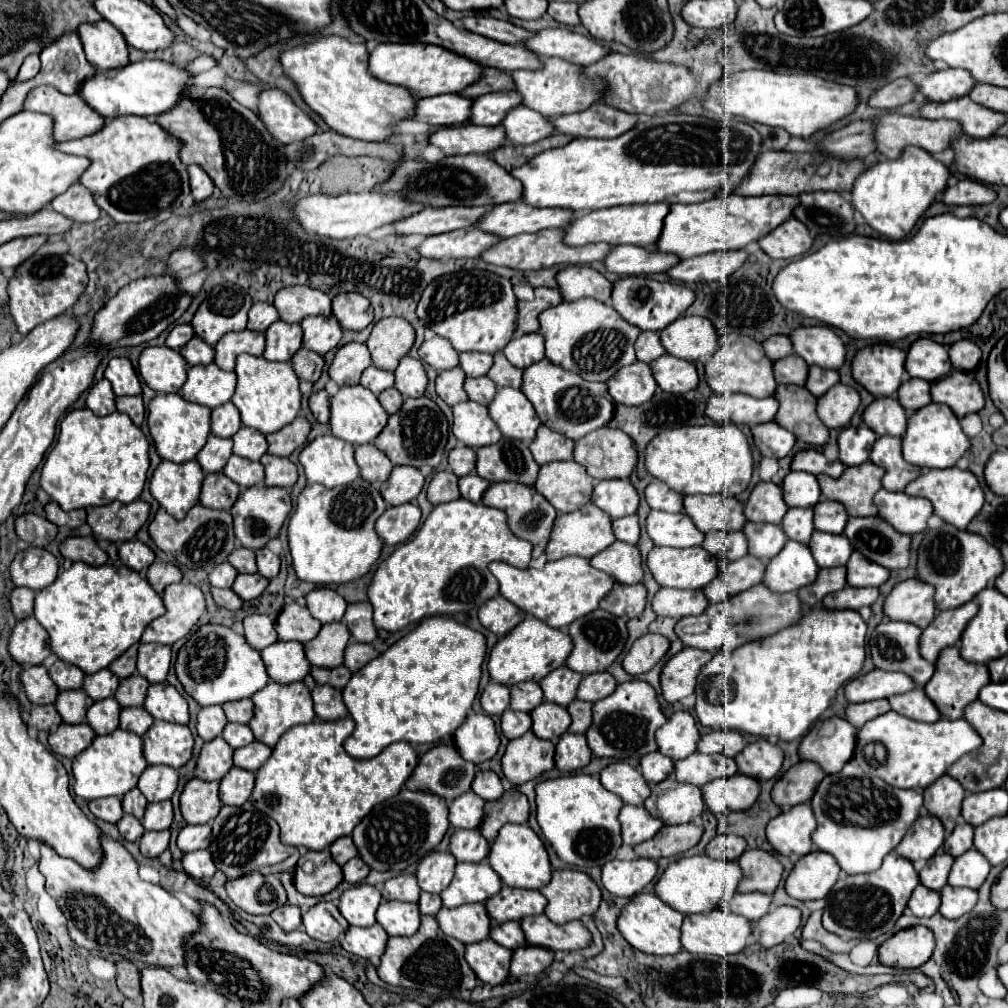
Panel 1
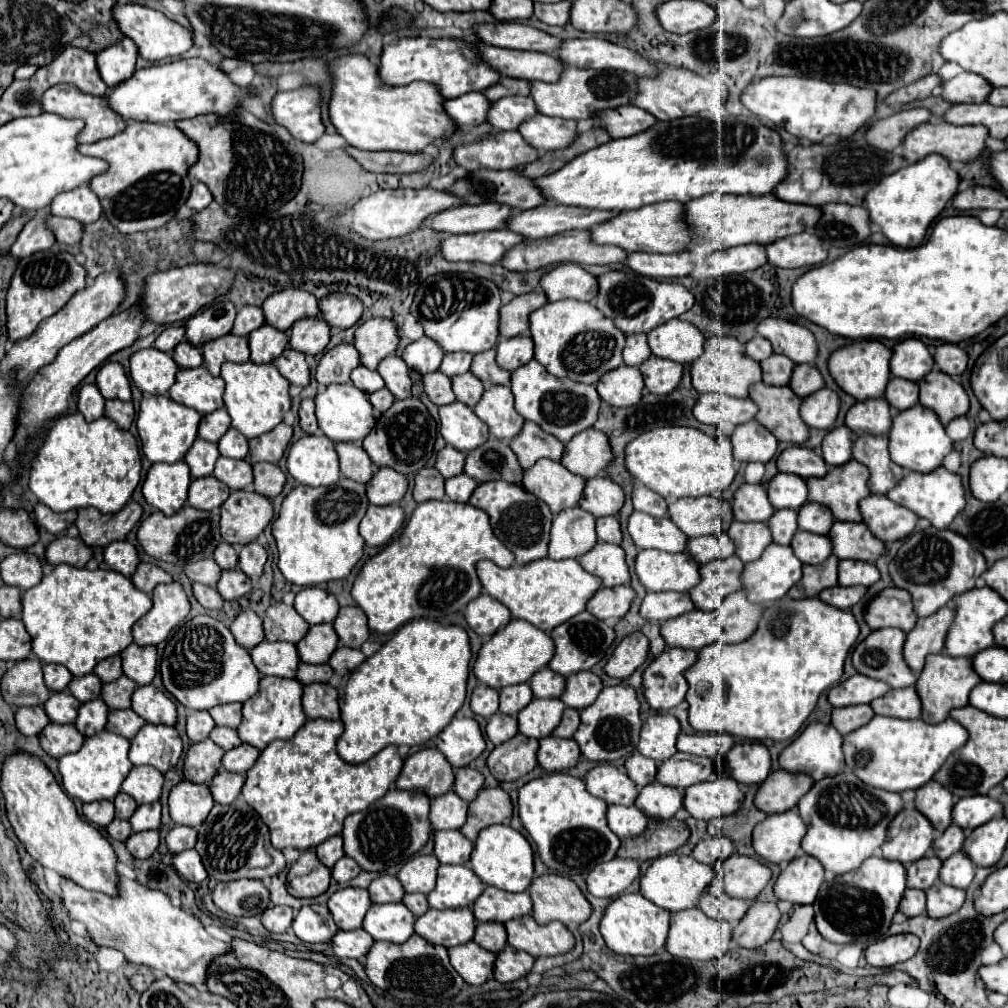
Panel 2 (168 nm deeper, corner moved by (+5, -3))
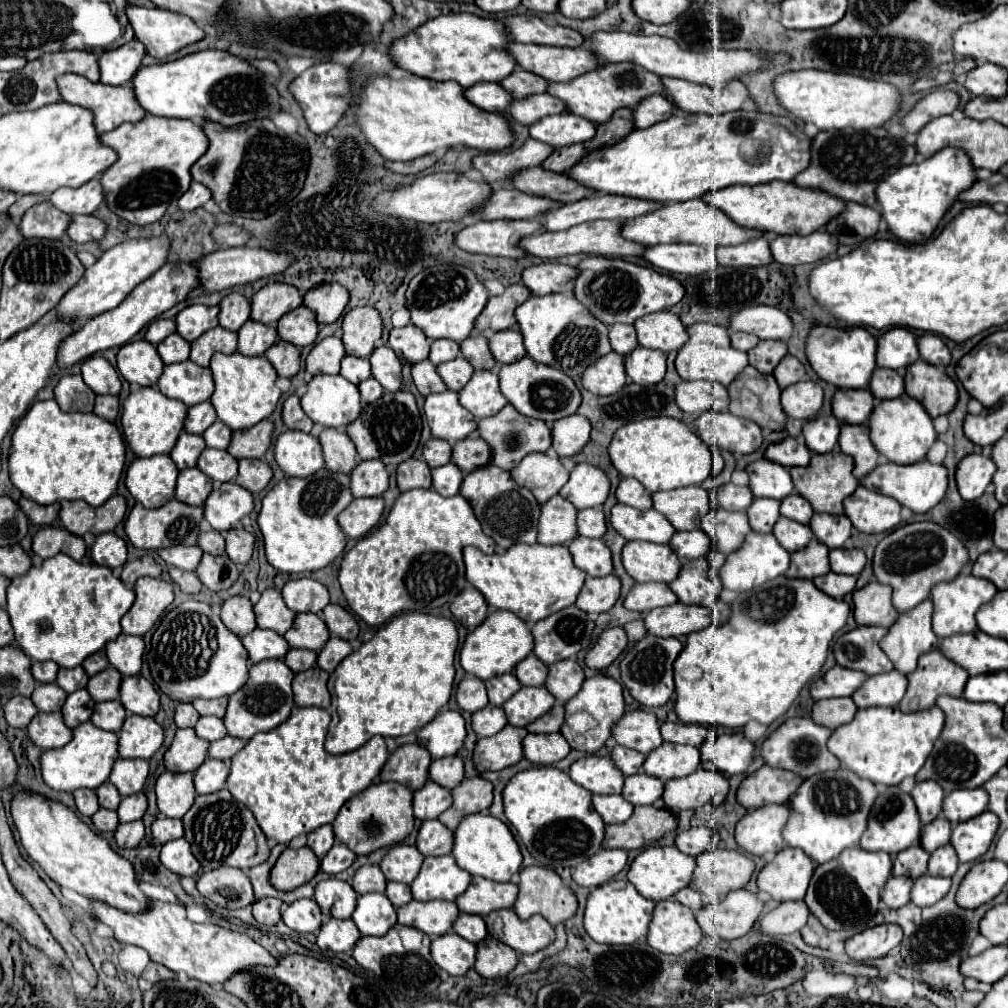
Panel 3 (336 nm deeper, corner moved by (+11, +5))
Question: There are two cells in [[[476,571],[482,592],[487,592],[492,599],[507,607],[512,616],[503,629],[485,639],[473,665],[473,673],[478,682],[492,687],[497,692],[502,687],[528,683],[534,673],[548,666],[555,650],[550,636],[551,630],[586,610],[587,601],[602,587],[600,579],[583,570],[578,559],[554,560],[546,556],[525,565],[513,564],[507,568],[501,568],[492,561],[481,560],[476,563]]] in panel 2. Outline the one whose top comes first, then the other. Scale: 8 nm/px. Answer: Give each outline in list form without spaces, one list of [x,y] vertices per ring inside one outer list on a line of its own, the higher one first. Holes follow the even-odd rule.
[[[546,556],[525,565],[513,564],[507,568],[481,560],[476,563],[476,571],[482,592],[487,592],[492,599],[507,607],[512,618],[528,621],[547,634],[586,610],[587,601],[602,587],[600,579],[583,570],[578,559],[554,560]]]
[[[512,618],[503,629],[499,629],[493,636],[485,639],[479,649],[479,655],[474,661],[473,673],[478,682],[488,685],[498,692],[502,687],[528,683],[534,673],[548,666],[554,650],[550,634],[537,629],[528,621]]]

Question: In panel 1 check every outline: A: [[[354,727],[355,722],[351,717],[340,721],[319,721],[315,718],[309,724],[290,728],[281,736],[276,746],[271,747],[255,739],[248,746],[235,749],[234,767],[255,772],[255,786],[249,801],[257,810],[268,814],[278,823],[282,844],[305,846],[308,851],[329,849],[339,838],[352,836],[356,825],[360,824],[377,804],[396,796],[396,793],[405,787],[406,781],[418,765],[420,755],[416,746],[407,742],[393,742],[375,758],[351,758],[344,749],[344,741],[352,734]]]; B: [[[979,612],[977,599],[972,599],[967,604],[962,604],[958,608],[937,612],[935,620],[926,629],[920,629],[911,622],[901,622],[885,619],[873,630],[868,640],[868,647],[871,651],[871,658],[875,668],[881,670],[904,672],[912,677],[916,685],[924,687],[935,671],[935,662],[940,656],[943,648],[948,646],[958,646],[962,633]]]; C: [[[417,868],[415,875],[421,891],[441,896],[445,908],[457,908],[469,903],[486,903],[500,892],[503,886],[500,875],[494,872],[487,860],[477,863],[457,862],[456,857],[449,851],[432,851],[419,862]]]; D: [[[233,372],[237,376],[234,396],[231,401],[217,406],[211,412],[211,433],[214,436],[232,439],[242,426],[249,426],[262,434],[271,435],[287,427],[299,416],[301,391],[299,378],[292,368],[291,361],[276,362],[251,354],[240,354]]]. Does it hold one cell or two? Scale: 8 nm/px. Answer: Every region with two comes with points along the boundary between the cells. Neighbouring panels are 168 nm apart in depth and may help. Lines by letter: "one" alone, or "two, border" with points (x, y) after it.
A: two, border (273, 747), (271, 755), (257, 770), (257, 773)
B: two, border (923, 629), (919, 637), (919, 650), (926, 659), (934, 663)
C: two, border (457, 862), (451, 882), (438, 894)
D: two, border (231, 400), (231, 403), (239, 412), (239, 418), (243, 425)

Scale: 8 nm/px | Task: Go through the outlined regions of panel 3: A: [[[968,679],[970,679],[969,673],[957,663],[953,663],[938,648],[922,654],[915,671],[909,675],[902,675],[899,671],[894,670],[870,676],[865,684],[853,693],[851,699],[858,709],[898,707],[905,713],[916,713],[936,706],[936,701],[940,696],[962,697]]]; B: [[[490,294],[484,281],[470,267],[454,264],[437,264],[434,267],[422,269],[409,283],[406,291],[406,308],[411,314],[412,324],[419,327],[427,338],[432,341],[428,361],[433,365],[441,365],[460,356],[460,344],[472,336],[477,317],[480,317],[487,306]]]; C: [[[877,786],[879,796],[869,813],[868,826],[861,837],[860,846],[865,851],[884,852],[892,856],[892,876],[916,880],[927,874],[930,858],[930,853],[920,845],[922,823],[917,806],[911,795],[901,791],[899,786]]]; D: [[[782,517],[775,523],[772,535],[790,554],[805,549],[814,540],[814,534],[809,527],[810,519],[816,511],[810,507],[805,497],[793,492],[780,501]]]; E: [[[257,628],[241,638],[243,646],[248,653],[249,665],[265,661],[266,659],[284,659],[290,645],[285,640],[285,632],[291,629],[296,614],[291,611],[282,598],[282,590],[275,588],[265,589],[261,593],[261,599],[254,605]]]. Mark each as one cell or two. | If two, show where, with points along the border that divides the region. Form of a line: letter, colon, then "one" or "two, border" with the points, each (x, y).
A: two, border (906, 675), (906, 691), (900, 699), (898, 706)
B: two, border (432, 342), (437, 338), (448, 338), (459, 344)
C: two, border (919, 844), (912, 844), (893, 857)
D: two, border (782, 516), (795, 520), (808, 524)
E: two, border (257, 628), (270, 629), (283, 636)

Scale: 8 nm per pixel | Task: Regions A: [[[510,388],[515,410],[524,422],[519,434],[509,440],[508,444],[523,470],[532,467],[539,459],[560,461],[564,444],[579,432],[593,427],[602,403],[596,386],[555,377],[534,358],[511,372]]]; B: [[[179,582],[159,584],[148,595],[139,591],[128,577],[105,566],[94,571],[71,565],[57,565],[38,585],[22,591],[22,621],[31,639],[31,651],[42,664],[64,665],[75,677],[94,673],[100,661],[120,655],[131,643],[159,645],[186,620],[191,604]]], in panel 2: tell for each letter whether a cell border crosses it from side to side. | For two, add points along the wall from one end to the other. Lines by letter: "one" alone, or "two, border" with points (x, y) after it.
A: two, border (524, 420), (536, 422), (545, 431), (553, 434), (564, 443)
B: two, border (150, 595), (151, 606), (132, 625), (133, 642)

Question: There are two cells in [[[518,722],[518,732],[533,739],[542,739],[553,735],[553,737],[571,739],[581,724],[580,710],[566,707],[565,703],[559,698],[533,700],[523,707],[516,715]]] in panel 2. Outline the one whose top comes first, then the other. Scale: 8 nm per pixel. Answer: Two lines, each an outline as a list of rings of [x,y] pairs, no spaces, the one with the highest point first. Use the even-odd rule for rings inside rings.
[[[533,698],[516,715],[518,732],[536,740],[548,737],[559,725],[564,709],[565,703],[559,698]]]
[[[566,707],[559,725],[555,727],[551,735],[553,737],[571,739],[581,724],[580,710]]]

